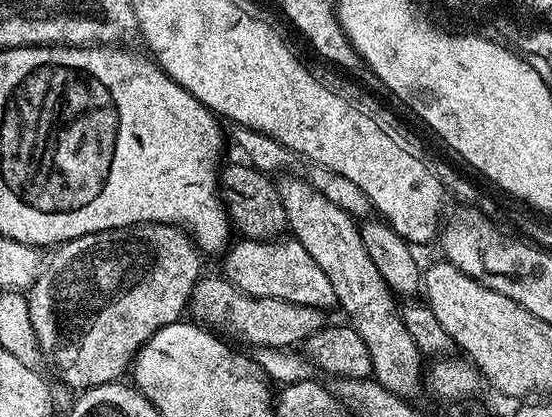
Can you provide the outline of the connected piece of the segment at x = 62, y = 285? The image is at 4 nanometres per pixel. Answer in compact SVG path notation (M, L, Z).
M131 224L125 228L115 228L105 232L95 232L86 234L82 238L67 240L64 244L55 249L52 261L45 263L40 269L40 277L34 281L31 288L27 289L26 299L28 301L28 317L34 326L36 341L40 347L43 359L52 363L54 371L60 375L60 380L64 384L69 384L75 390L87 390L97 388L103 384L110 384L121 379L120 376L129 371L132 361L136 359L142 345L148 341L162 326L170 326L185 315L189 307L191 294L194 286L200 281L202 269L200 269L200 259L202 253L197 248L192 237L183 228L177 228L175 224Z

